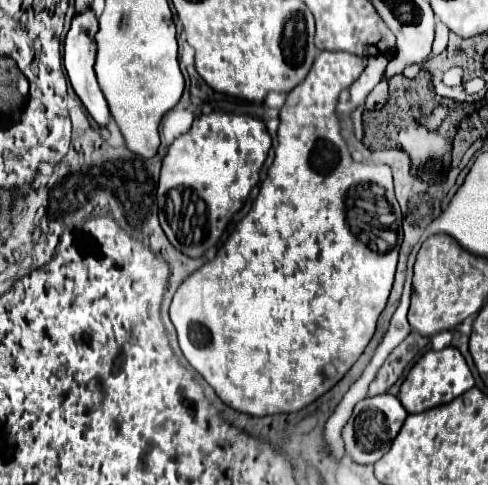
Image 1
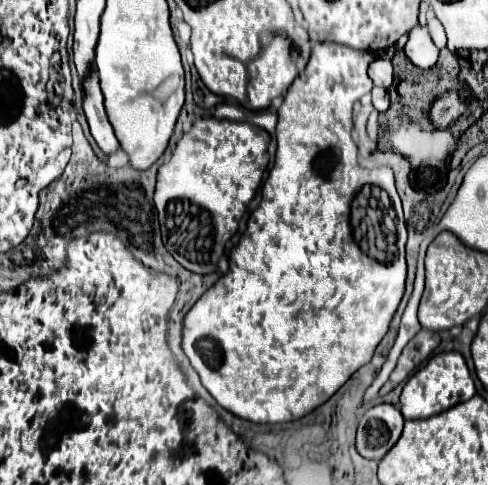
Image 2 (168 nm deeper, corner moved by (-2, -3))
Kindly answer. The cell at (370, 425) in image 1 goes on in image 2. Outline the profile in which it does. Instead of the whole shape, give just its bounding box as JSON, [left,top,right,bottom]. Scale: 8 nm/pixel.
[357,403,403,459]

